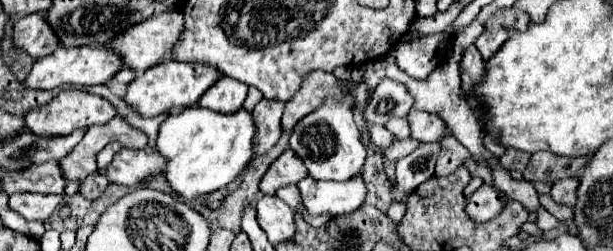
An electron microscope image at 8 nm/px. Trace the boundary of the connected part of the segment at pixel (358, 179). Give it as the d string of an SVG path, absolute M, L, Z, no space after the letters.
M355 175L349 181L317 181L305 177L297 183L303 195L303 203L311 215L343 215L357 211L367 197L367 187L361 175Z

